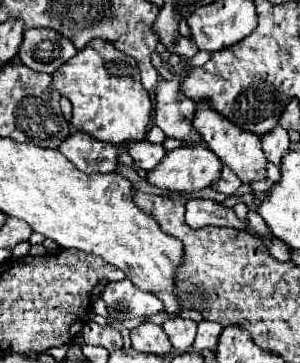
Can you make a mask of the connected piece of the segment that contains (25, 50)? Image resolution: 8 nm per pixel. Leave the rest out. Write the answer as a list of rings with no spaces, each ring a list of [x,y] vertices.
[[[29,28],[19,50],[19,58],[35,72],[53,74],[61,64],[77,54],[73,42],[51,28]]]

